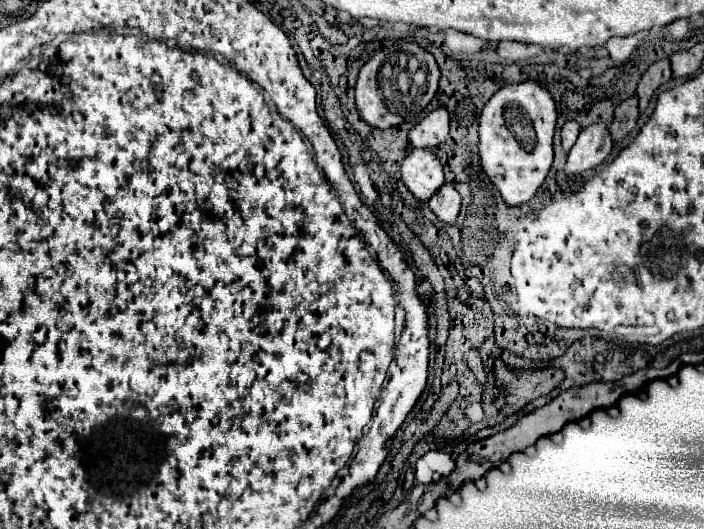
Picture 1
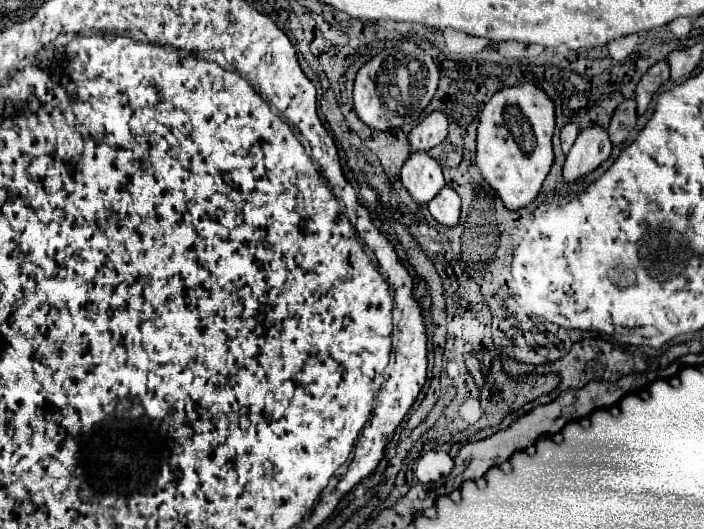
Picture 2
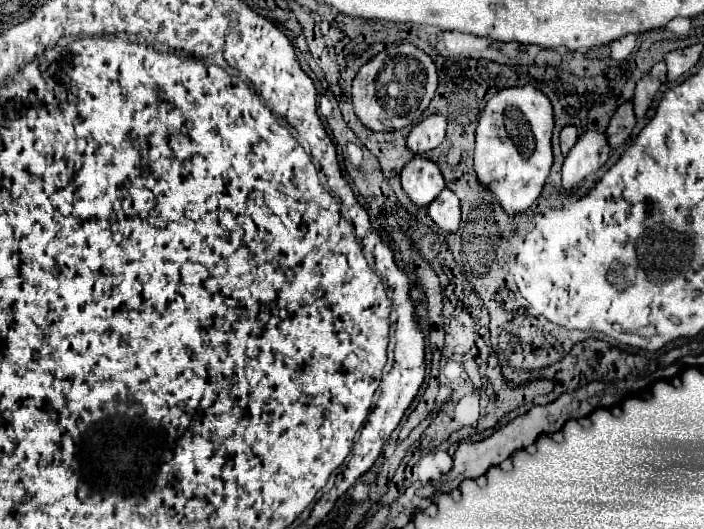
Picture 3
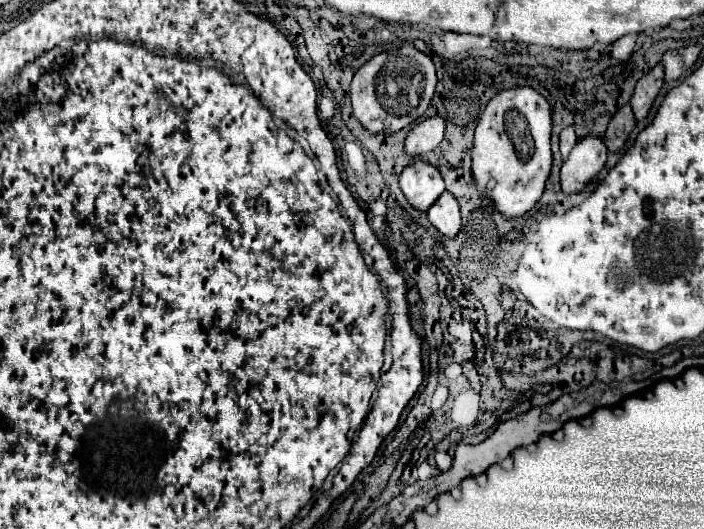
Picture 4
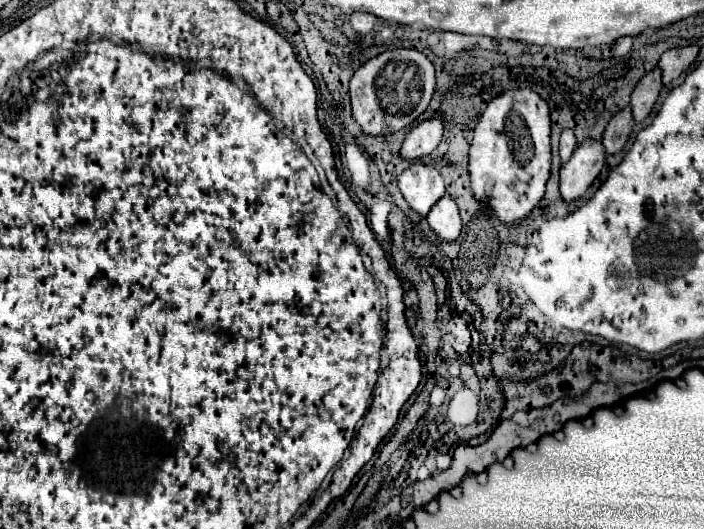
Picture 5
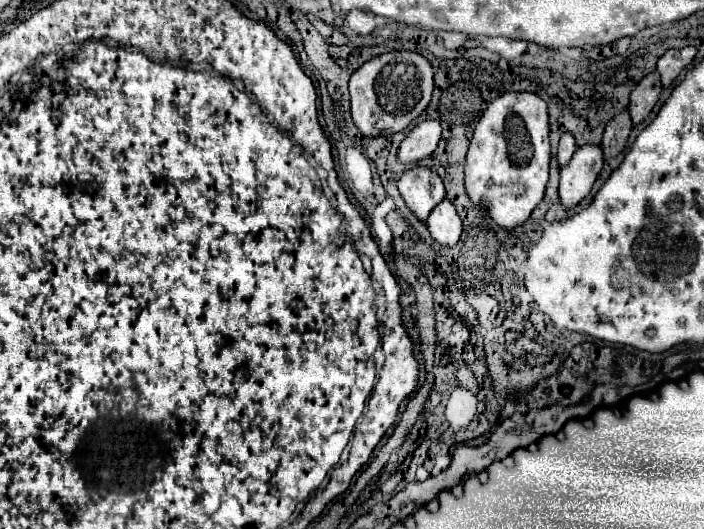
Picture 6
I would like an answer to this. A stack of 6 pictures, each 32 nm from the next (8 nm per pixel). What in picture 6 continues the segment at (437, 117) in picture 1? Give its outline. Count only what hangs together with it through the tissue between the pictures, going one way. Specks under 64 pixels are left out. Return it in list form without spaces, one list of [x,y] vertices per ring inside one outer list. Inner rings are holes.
[[[424,120],[418,126],[414,126],[400,144],[400,152],[398,152],[400,162],[418,164],[420,160],[428,158],[436,150],[440,142],[440,134],[442,134],[442,126],[438,120]]]

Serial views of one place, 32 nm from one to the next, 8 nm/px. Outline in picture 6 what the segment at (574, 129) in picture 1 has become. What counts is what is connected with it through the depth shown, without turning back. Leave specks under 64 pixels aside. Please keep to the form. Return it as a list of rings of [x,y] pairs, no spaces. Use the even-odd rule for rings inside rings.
[[[564,132],[562,138],[560,138],[560,146],[558,146],[558,162],[560,162],[560,166],[568,164],[570,156],[574,154],[574,150],[576,150],[574,136],[570,132]]]

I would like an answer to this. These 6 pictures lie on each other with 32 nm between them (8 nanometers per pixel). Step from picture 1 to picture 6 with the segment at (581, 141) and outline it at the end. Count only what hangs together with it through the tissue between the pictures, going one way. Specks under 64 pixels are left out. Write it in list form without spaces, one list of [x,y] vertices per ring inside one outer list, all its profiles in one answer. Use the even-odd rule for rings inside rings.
[[[584,144],[576,148],[570,162],[560,168],[560,202],[564,208],[574,208],[588,196],[602,164],[604,154],[598,144]]]

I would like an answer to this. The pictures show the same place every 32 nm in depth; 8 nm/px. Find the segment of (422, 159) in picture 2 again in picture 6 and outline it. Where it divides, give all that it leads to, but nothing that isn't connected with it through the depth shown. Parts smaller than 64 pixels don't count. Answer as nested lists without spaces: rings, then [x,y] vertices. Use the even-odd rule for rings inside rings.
[[[412,166],[406,170],[398,180],[398,190],[420,220],[426,220],[432,208],[446,196],[442,178],[436,170],[426,166]]]

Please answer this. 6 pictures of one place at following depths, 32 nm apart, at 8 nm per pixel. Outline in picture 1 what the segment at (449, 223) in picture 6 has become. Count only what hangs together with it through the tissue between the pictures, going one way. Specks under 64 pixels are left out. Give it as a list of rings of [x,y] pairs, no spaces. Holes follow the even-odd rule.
[[[442,184],[436,194],[428,200],[428,206],[432,208],[432,212],[444,220],[444,222],[456,222],[456,216],[460,212],[460,194],[456,192],[454,186],[450,184]]]

